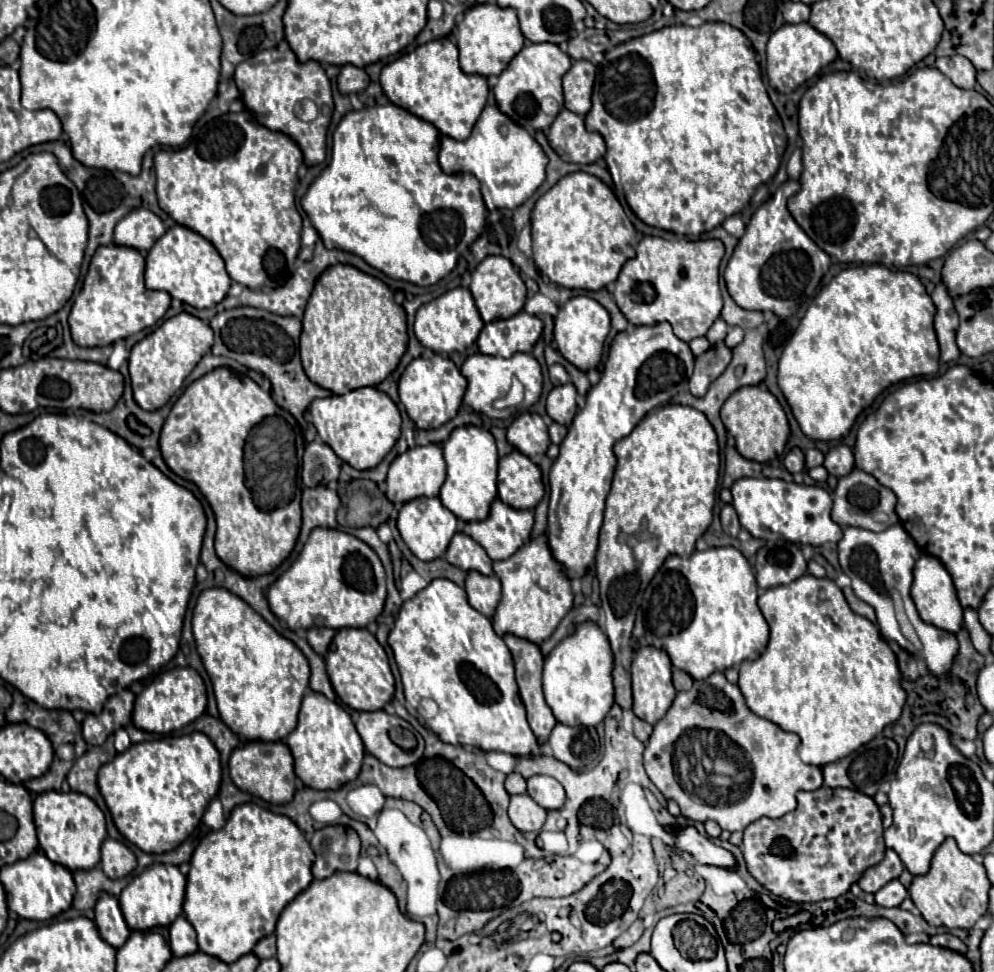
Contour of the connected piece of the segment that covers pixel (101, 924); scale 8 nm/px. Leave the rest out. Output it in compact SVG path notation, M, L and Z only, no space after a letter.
M109 894L99 896L97 906L95 906L95 920L93 922L99 930L99 936L107 944L111 944L113 948L121 948L131 934L125 918L121 914L119 902Z

